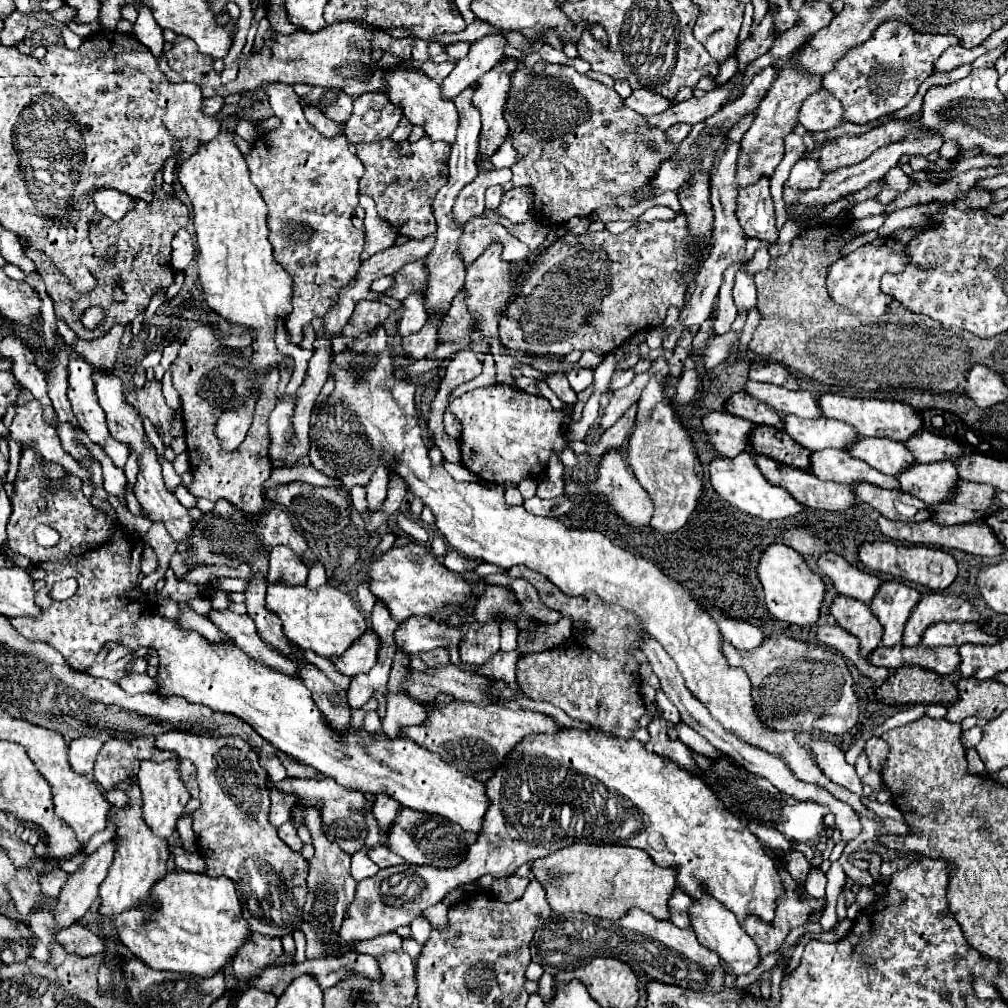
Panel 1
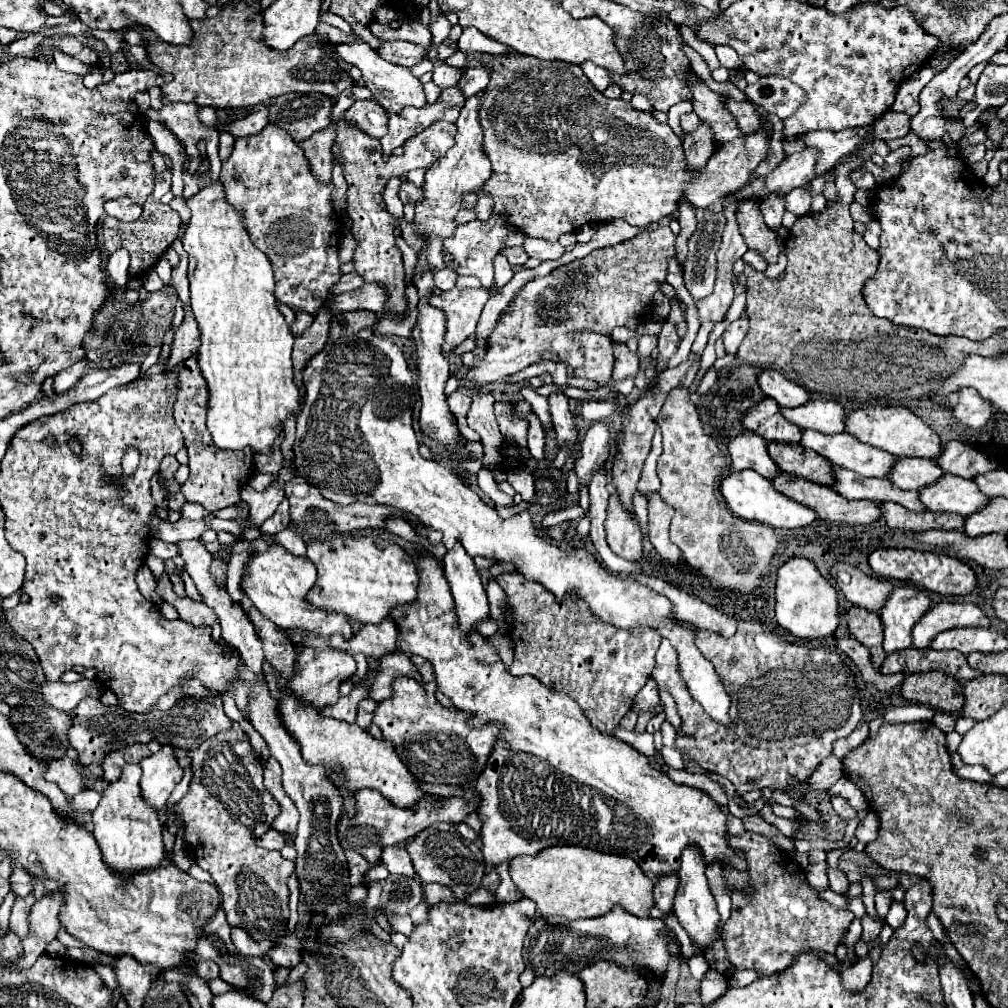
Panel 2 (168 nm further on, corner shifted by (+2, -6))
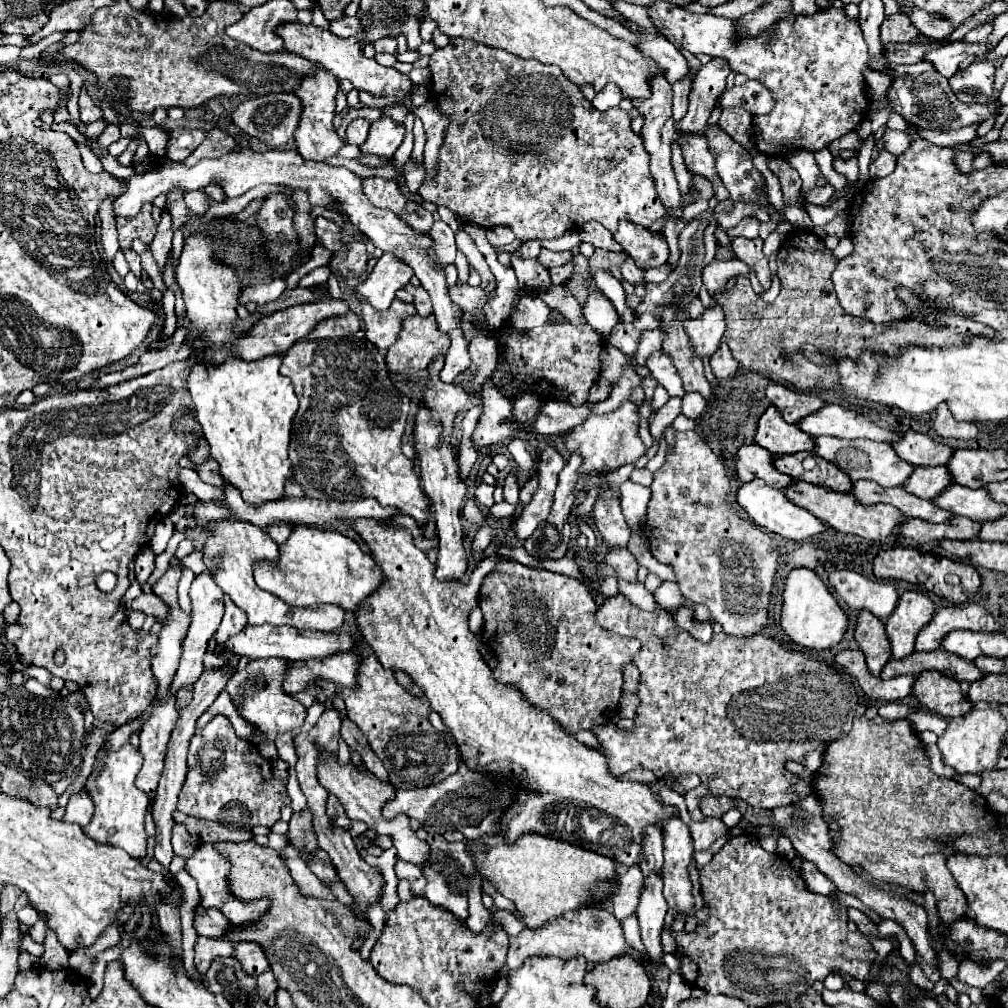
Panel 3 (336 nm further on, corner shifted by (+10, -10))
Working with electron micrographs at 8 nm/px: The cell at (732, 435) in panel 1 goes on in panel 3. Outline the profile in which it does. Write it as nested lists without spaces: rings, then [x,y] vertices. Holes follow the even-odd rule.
[[[746,444],[736,452],[736,472],[742,482],[750,482],[754,478],[762,478],[772,488],[786,488],[792,478],[780,474],[772,466],[774,456],[756,444]]]

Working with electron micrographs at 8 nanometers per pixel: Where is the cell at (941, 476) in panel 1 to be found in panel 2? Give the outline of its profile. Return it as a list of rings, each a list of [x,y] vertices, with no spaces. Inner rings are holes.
[[[944,474],[934,486],[920,490],[920,500],[926,510],[956,512],[962,516],[970,516],[990,502],[990,498],[978,490],[976,482],[966,482],[950,474]]]

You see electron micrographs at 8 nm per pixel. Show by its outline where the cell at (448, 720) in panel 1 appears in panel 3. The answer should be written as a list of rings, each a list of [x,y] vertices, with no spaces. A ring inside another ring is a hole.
[[[374,654],[362,658],[358,686],[354,690],[332,682],[318,682],[318,686],[324,688],[326,696],[334,694],[336,690],[342,692],[348,718],[356,722],[358,728],[368,736],[372,750],[384,762],[394,788],[412,788],[412,784],[436,784],[458,772],[462,760],[458,744],[450,734],[440,732],[430,724],[426,716],[426,702],[408,694],[396,682],[394,670],[386,670]]]

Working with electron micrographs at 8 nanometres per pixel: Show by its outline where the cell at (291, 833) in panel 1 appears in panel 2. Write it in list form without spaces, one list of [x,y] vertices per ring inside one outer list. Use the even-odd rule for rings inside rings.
[[[270,828],[270,830],[266,830],[266,832],[256,840],[256,844],[258,844],[260,848],[266,848],[266,850],[282,850],[284,840],[282,840],[280,832],[276,832],[274,828]]]

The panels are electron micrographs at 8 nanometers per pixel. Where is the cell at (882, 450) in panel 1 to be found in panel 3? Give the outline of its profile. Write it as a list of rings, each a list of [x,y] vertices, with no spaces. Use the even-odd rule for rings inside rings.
[[[914,466],[914,474],[910,474],[910,478],[906,480],[906,488],[910,494],[918,496],[918,498],[926,498],[932,500],[936,498],[948,484],[952,484],[952,478],[946,470],[946,466]]]

